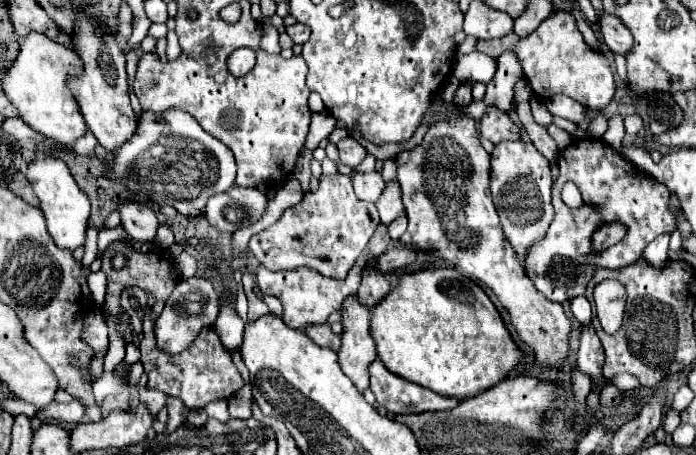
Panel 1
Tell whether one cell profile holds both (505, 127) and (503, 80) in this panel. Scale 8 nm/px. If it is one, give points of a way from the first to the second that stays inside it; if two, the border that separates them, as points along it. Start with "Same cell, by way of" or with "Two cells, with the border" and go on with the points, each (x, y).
Two cells, with the border (477, 122), (484, 116), (488, 107), (498, 108), (510, 115)

